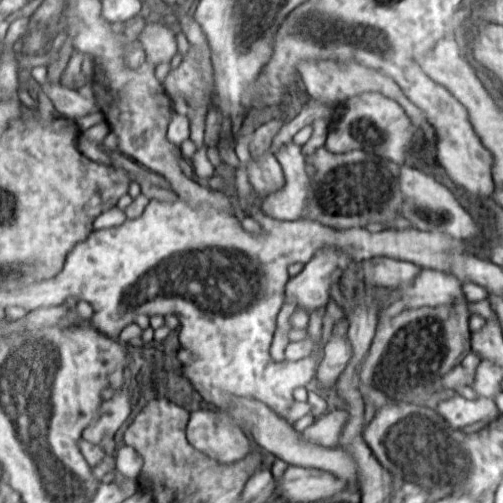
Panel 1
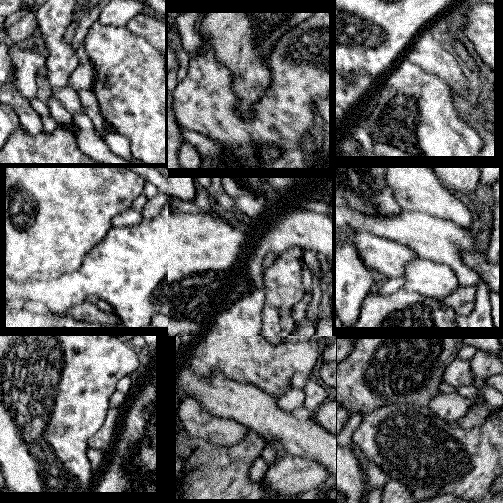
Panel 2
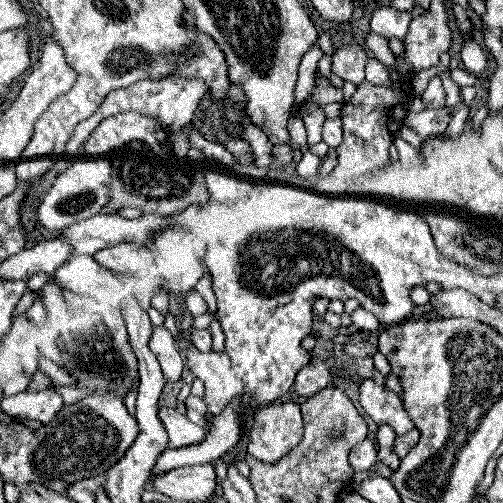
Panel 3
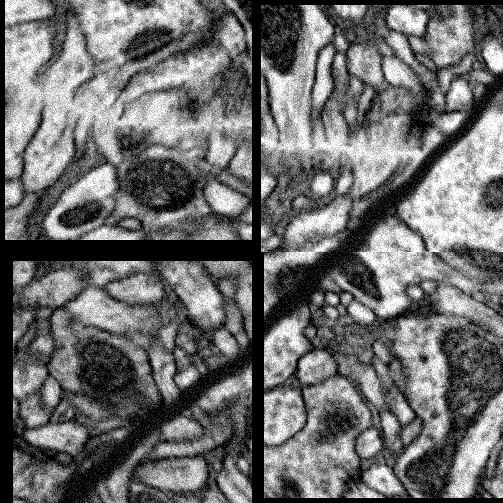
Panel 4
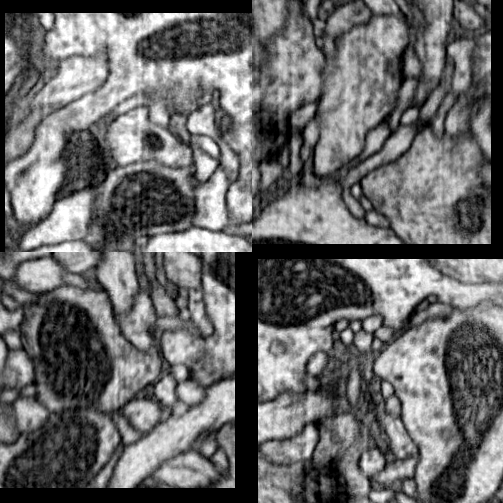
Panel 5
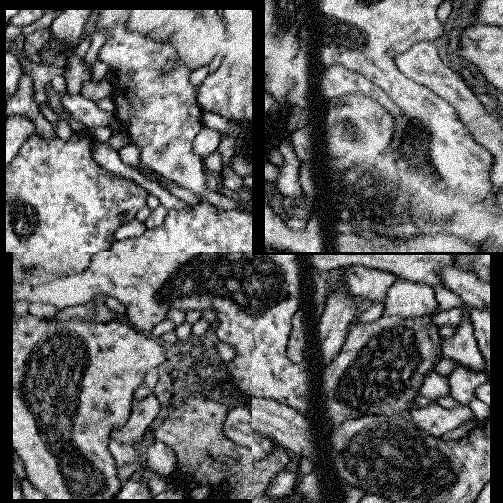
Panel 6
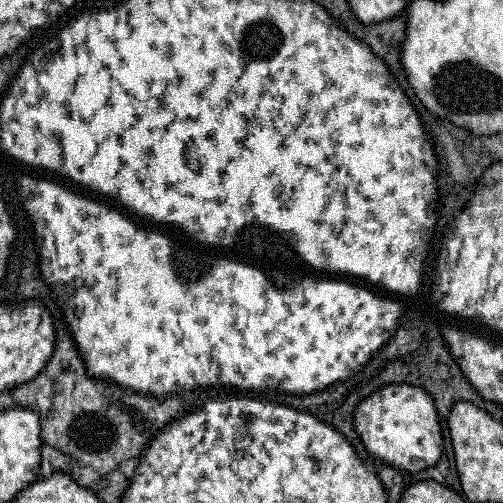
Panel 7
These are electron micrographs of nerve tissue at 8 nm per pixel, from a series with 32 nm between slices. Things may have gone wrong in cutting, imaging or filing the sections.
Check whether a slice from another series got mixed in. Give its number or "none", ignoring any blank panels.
7

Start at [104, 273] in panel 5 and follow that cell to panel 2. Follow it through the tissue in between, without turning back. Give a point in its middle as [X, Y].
[352, 277]

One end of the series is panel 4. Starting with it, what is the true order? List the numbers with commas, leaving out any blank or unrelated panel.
4, 3, 1, 6, 2, 5

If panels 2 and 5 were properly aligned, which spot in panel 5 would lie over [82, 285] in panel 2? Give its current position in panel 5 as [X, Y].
[442, 287]

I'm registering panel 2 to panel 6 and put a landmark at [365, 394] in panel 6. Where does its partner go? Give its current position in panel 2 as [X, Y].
[389, 380]

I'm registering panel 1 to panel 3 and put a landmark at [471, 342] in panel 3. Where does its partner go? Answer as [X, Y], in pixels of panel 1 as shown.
[33, 353]

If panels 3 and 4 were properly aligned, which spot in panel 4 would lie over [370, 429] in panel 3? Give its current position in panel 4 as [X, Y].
[374, 418]

